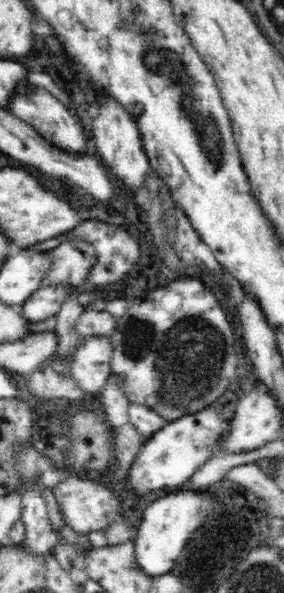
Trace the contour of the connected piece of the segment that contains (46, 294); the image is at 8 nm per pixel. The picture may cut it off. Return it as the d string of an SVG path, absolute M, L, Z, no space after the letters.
M70 285L42 286L22 306L21 316L31 325L53 317L60 311L69 295L73 295L73 290L76 289L72 289Z

